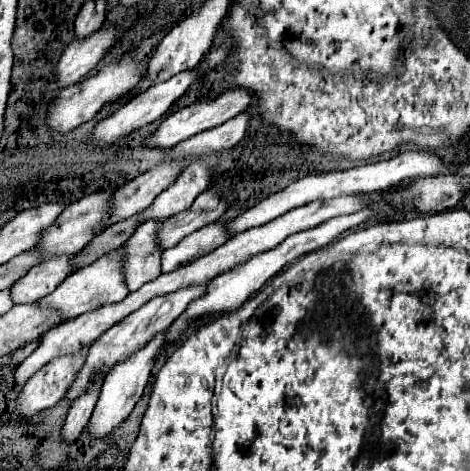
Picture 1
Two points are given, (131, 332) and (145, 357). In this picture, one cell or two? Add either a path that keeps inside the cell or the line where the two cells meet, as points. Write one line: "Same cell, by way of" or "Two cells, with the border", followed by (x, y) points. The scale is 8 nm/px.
Two cells, with the border (105, 375), (119, 361), (122, 361), (122, 358), (127, 358), (130, 354), (134, 353), (134, 350), (141, 349), (154, 334), (168, 328)

